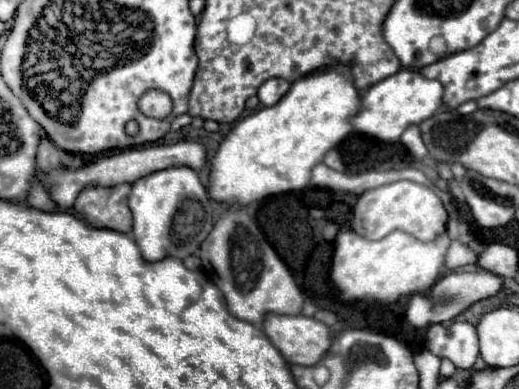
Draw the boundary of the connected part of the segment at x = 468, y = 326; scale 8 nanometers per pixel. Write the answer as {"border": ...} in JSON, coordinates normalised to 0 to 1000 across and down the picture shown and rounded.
{"border":[[[875,825],[867,835],[829,835],[821,846],[821,897],[867,923],[882,949],[909,949],[921,918],[921,856],[909,830]]]}

